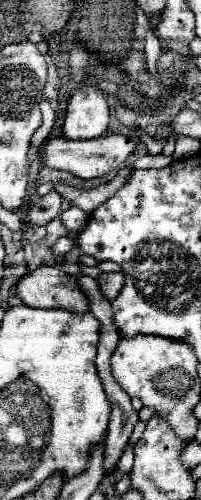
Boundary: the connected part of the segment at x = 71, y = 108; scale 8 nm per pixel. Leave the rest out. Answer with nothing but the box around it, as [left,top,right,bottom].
[66,81,108,139]

